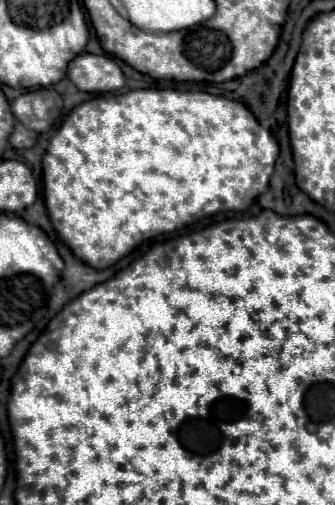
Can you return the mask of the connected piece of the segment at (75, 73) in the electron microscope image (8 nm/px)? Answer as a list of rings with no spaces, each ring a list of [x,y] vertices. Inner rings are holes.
[[[81,53],[77,55],[67,69],[67,77],[87,93],[109,93],[123,87],[121,67],[107,55]]]

